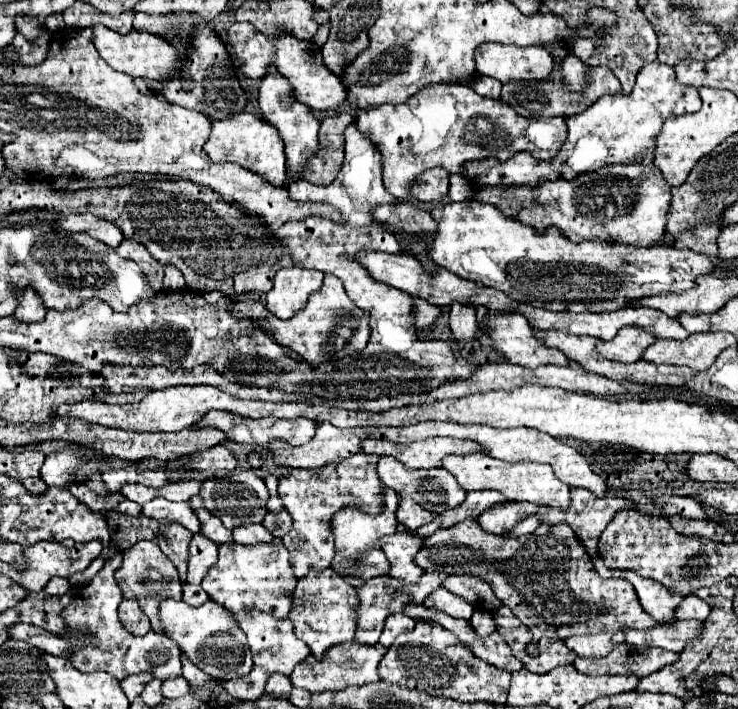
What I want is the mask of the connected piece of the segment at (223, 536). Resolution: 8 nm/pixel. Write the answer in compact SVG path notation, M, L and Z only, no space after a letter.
M199 507L195 509L195 515L199 517L199 523L201 523L201 533L215 541L217 545L223 545L223 543L233 543L233 537L231 537L231 531L223 527L223 523L213 515L209 513L205 507Z

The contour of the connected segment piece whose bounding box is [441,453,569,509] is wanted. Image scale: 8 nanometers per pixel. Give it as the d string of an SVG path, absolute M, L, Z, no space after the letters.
M471 453L471 455L449 455L441 461L441 467L453 473L459 487L465 491L479 491L479 489L493 489L507 497L507 501L529 501L535 505L547 505L557 509L569 507L569 487L557 481L553 469L545 463L505 463L493 459L485 453Z

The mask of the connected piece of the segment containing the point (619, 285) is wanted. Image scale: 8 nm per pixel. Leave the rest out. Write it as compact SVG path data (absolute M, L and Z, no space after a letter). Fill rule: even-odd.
M473 199L457 205L437 205L431 211L437 223L429 259L451 273L499 289L519 303L537 305L549 311L603 313L627 307L627 301L659 293L683 293L695 285L695 277L715 273L719 257L705 257L691 249L605 245L601 241L583 241L573 245L557 229L543 235L533 233L519 221L509 221L493 205L481 205Z

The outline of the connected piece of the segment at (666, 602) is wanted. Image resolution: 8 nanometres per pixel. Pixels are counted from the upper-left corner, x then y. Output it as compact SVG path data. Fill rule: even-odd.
M593 557L593 565L595 565L597 573L601 577L605 577L605 579L609 579L609 577L627 579L635 587L643 609L651 617L657 617L657 621L673 617L675 607L685 599L681 593L671 593L669 589L665 589L665 585L661 585L661 583L657 583L653 579L645 579L645 577L633 573L633 571L613 571L613 569L607 569L603 565L601 557Z

